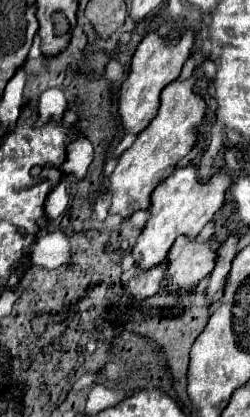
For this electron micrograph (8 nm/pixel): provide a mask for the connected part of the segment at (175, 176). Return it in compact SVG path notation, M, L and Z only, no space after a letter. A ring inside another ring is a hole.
M186 164L186 166L176 168L154 190L152 206L150 206L152 214L150 214L150 218L148 218L142 234L138 236L134 248L132 248L132 256L134 256L136 264L140 268L156 266L156 264L160 264L160 262L166 260L166 254L168 254L170 246L174 244L174 240L180 234L186 234L190 238L198 236L200 230L204 228L204 224L208 220L212 220L214 214L222 208L224 198L226 198L226 190L230 186L232 186L232 176L228 172L216 172L206 182L200 182L200 178L198 178L198 166L196 164Z

